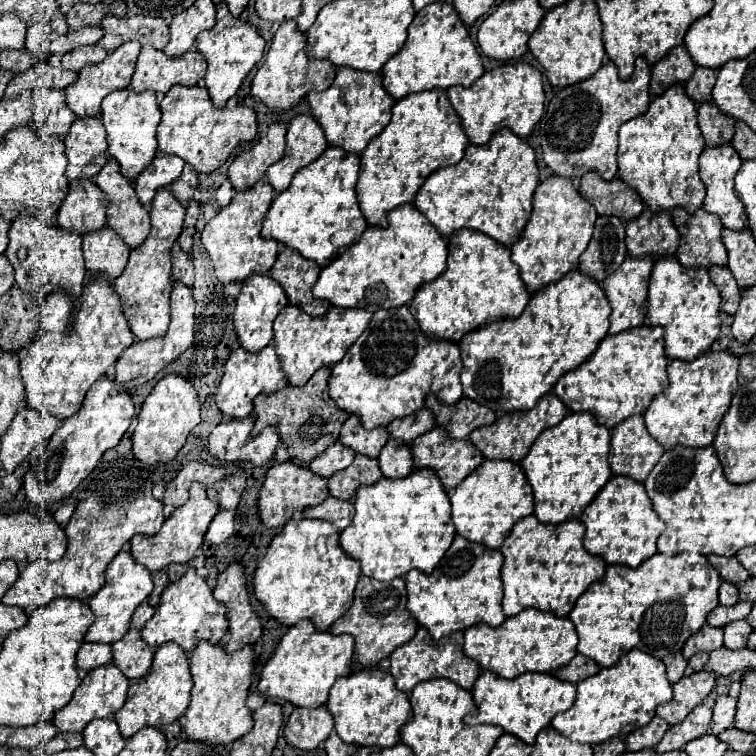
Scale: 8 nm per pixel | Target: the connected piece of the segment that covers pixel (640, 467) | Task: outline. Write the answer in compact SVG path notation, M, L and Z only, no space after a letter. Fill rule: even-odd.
M634 414L626 418L614 426L610 434L612 440L608 462L612 474L624 474L638 482L644 482L664 452L664 448L648 434L644 416Z

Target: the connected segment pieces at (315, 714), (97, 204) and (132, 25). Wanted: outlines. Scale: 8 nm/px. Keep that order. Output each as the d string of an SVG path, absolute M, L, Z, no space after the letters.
M326 706L294 708L294 712L286 722L284 736L288 744L302 750L312 750L320 742L324 742L332 730L334 730L334 718Z
M70 182L68 194L58 210L58 224L78 234L100 230L106 224L104 204L106 198L94 182Z
M106 14L102 20L104 36L98 42L104 50L116 50L122 42L138 40L140 44L150 44L162 50L168 44L168 24L162 18L152 16L130 16L116 18L114 14Z

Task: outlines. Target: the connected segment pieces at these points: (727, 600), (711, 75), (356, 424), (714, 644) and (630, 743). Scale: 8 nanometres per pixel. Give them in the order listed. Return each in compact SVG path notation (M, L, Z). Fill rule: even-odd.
M722 582L718 598L720 598L720 604L722 604L722 606L732 606L732 604L736 604L736 602L738 602L738 588L736 588L736 584L732 584L732 582Z
M696 66L692 78L686 82L686 94L694 100L694 102L704 102L710 100L710 92L712 86L716 82L716 74L718 70L704 70L704 66Z
M350 414L340 430L340 442L360 454L376 458L380 448L388 442L388 430L386 426L376 426L376 430L364 430L364 426L360 426L360 418Z
M704 624L696 634L692 634L692 638L688 638L688 642L682 648L682 656L688 660L690 656L694 656L696 652L712 652L716 648L722 648L722 628Z
M654 716L646 726L630 732L624 738L626 750L628 752L636 752L636 750L644 750L644 748L654 748L662 740L666 730L668 730L668 724L662 718Z

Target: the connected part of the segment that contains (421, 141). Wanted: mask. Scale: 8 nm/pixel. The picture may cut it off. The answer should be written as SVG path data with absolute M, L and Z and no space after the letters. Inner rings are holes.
M432 90L432 94L410 94L404 102L392 108L390 124L370 140L370 146L360 152L360 178L356 184L358 204L368 224L386 224L384 216L400 204L414 202L416 192L426 176L442 166L452 166L462 160L468 146L464 126L448 102L446 90Z

